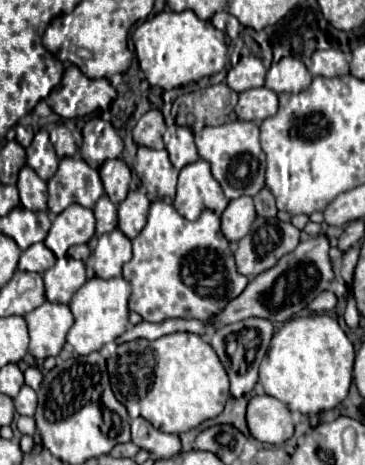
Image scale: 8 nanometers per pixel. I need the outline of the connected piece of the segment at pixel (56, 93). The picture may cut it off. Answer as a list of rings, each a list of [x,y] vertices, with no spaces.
[[[68,65],[62,83],[54,87],[46,103],[60,117],[84,117],[94,111],[106,111],[116,97],[108,79],[86,79],[78,67]]]

